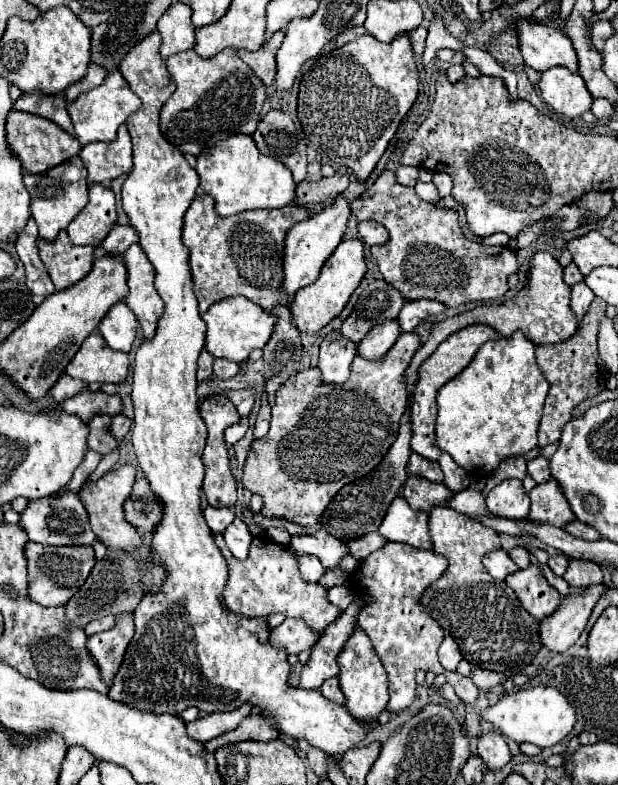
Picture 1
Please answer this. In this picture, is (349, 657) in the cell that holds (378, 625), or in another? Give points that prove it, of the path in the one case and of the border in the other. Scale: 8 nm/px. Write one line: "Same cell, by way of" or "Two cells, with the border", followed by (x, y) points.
Two cells, with the border (357, 625), (370, 638), (372, 646), (380, 657), (388, 677), (389, 702), (386, 713)

